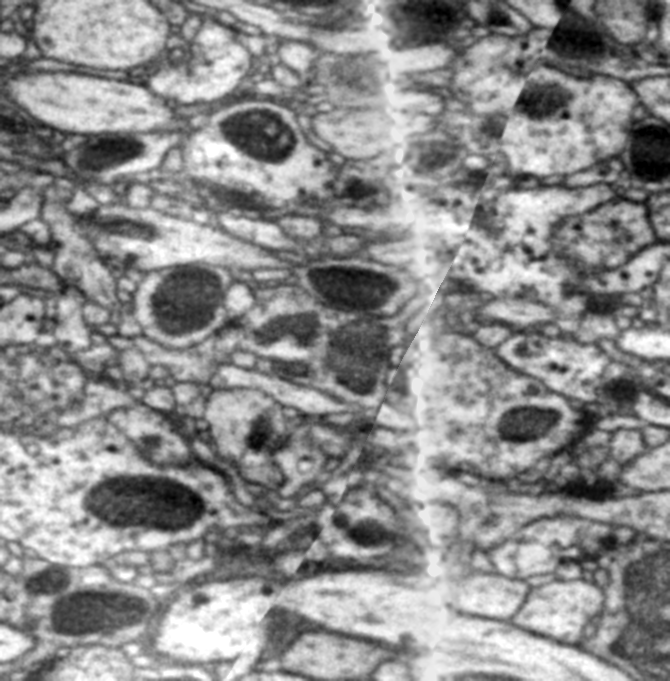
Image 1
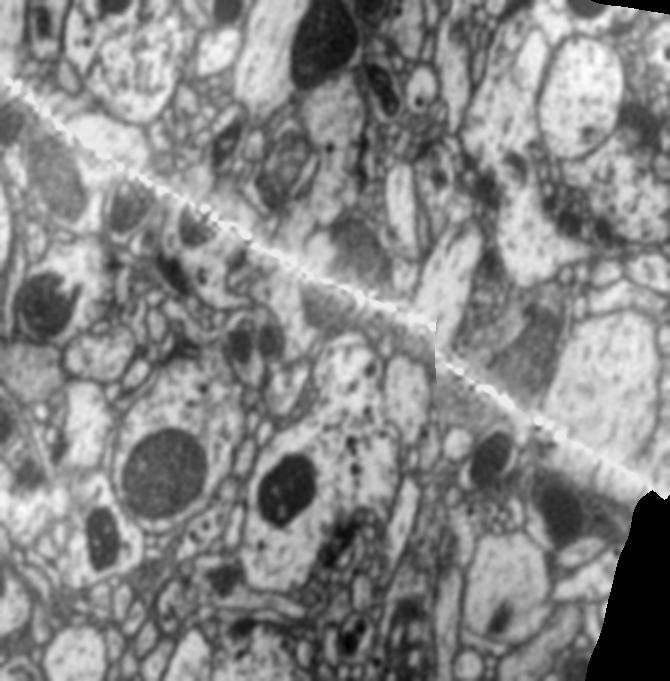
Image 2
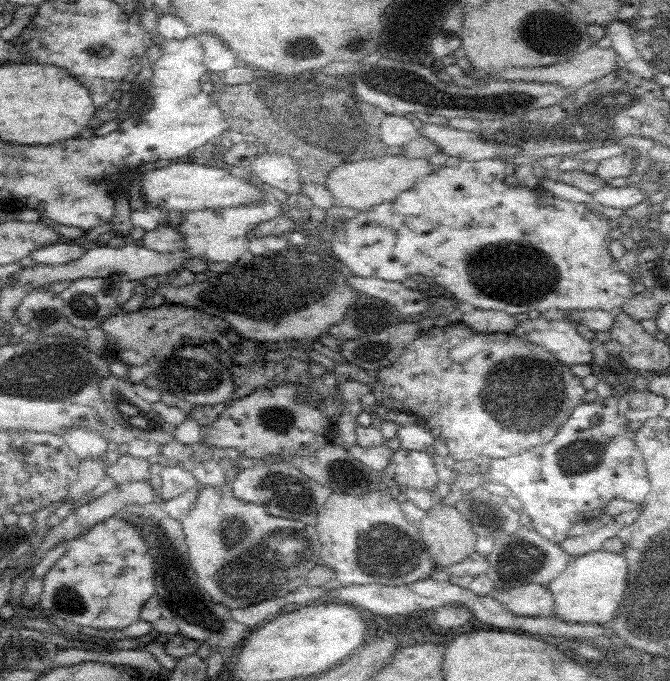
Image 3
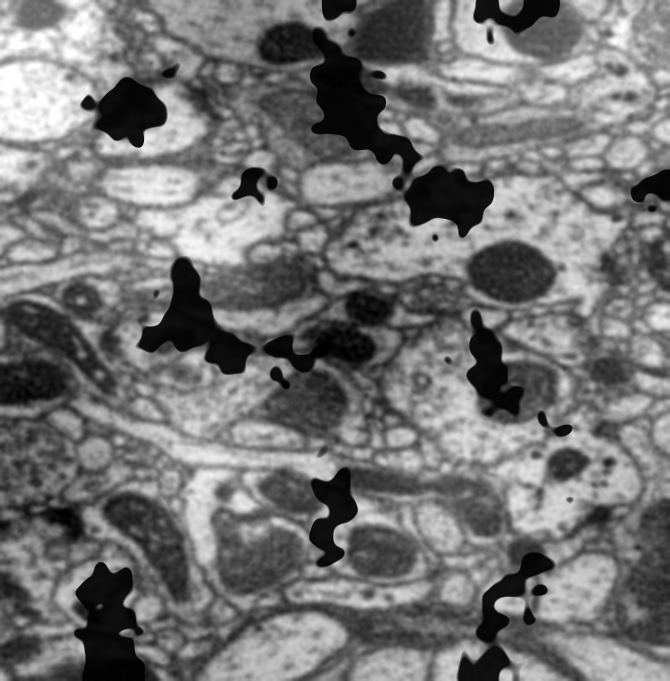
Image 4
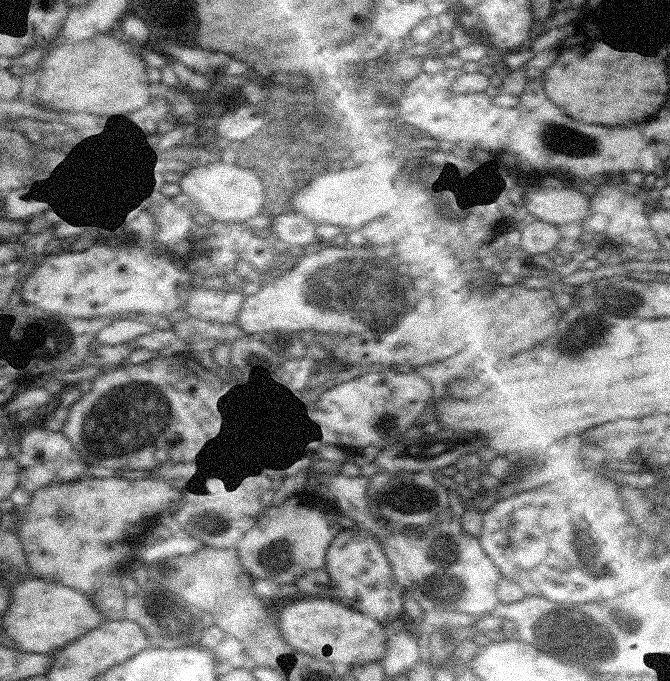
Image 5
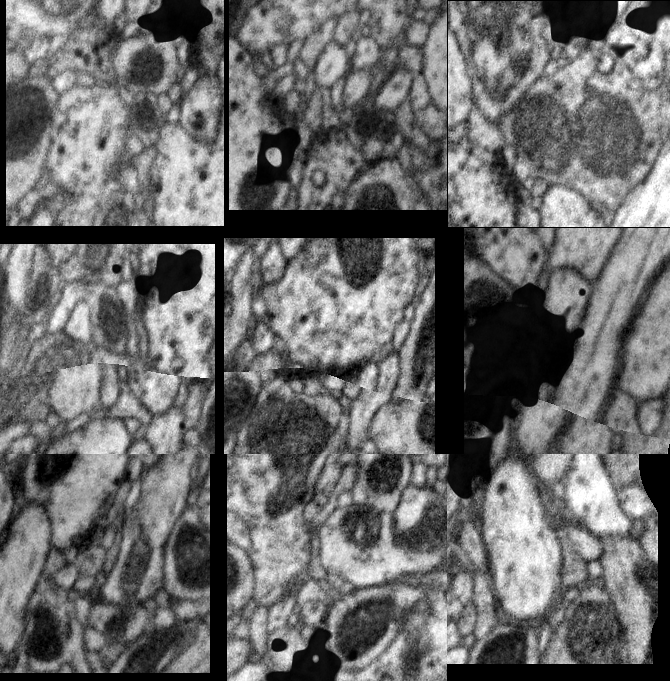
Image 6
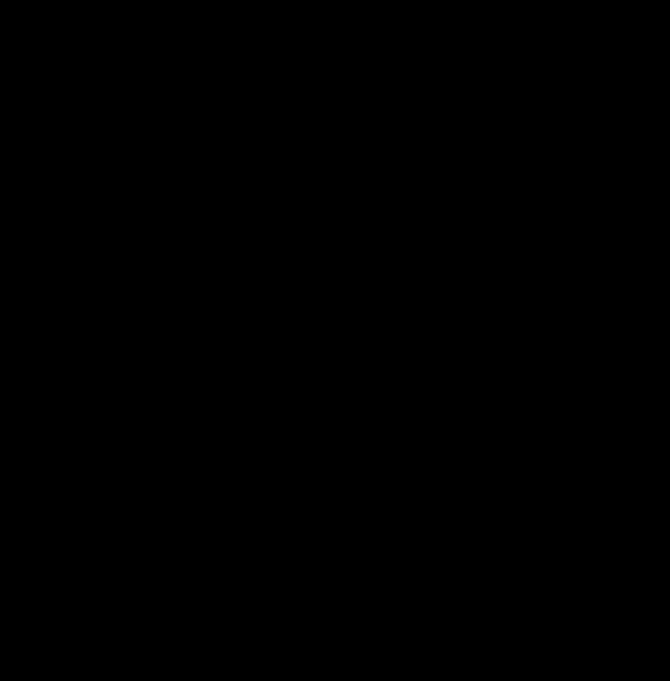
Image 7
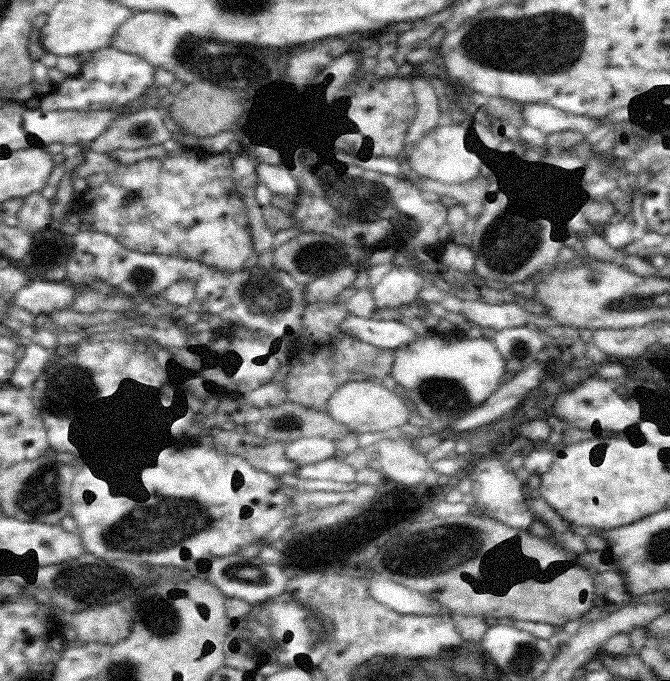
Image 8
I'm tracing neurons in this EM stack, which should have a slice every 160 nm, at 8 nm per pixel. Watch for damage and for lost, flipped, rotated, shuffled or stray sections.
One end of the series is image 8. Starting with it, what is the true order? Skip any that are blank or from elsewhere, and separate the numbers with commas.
8, 1, 6, 4, 3, 2, 5

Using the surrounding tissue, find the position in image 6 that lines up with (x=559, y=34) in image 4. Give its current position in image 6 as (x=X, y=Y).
(x=36, y=100)

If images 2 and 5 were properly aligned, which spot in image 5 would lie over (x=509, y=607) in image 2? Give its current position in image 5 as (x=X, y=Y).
(x=88, y=57)

